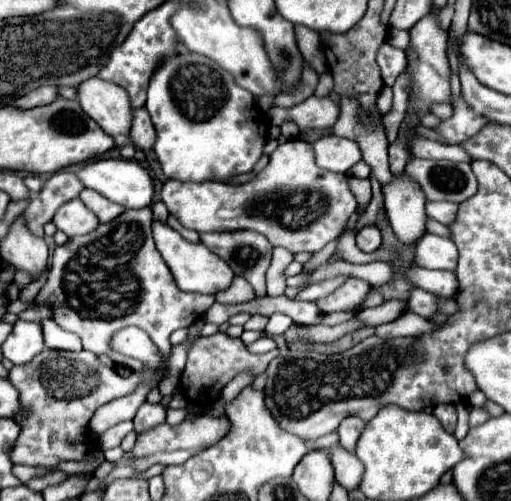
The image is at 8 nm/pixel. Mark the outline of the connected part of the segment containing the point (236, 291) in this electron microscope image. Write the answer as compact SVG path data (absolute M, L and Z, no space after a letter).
M234 278L232 286L228 290L224 290L224 294L218 294L216 300L218 302L228 302L228 304L240 304L240 302L248 302L252 300L256 294L252 290L252 286L248 286L248 282Z

